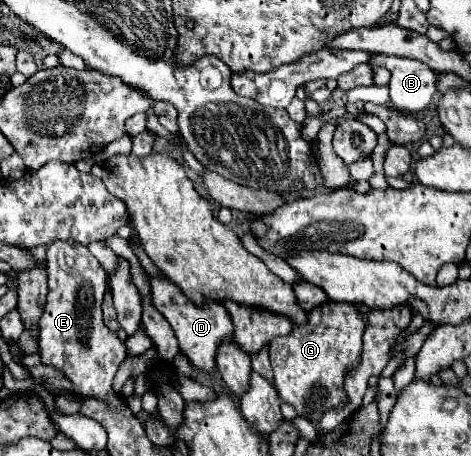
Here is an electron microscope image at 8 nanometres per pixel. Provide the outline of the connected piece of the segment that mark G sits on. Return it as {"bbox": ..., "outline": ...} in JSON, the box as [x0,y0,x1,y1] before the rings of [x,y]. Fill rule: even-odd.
{"bbox":[269,300,365,424],"outline":[[[327,300],[323,306],[309,312],[303,326],[295,326],[287,336],[273,338],[269,342],[269,358],[275,372],[273,384],[281,400],[289,402],[299,416],[313,424],[319,422],[327,410],[343,406],[347,402],[347,394],[343,390],[345,372],[359,364],[363,330],[365,322],[357,306]]]}

